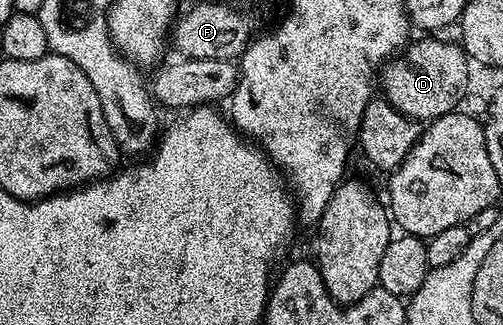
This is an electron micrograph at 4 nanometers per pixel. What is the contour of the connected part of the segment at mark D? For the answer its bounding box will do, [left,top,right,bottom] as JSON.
[380,38,471,122]

